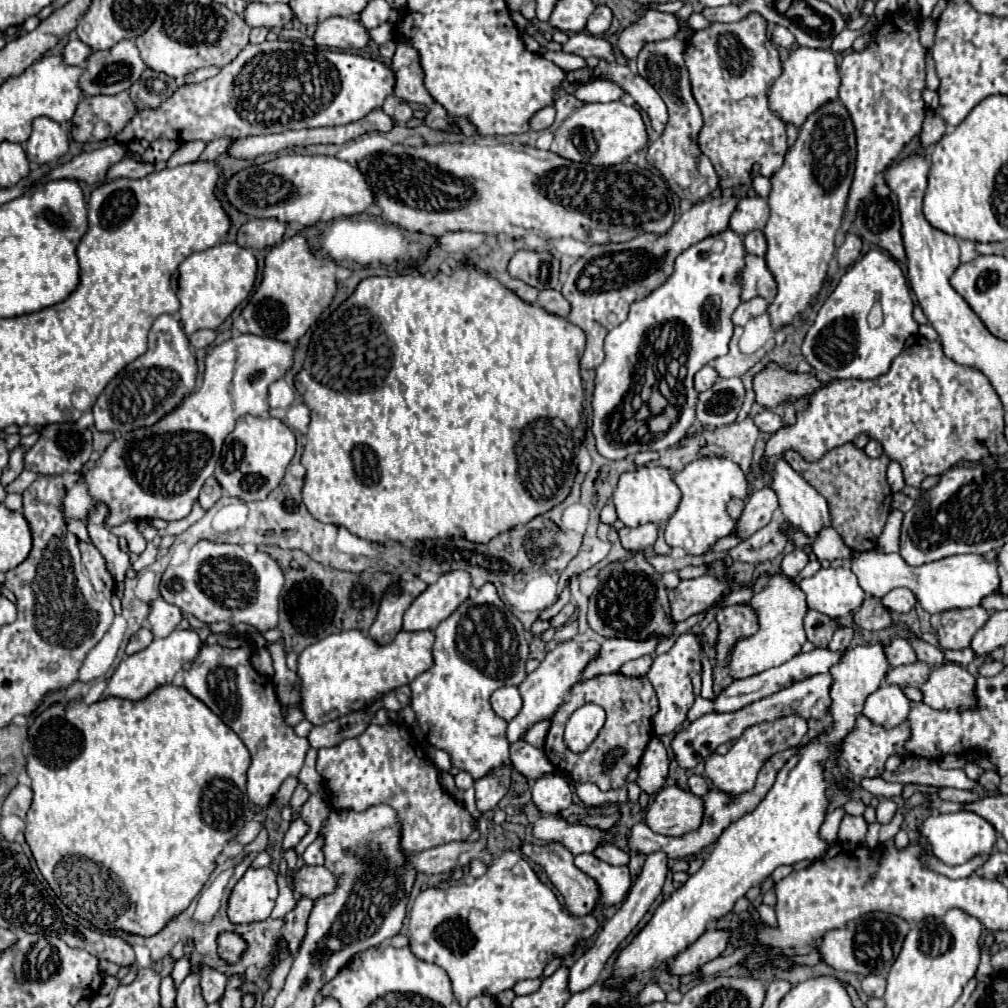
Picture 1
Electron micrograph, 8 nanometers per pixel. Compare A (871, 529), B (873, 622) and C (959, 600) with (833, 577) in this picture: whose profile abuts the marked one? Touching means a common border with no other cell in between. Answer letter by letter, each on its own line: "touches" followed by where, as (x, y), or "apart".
A: apart
B: touches (861, 603)
C: touches (857, 579)

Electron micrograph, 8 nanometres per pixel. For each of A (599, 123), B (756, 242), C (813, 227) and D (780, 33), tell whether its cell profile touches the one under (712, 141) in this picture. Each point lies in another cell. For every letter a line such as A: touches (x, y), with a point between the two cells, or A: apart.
A: apart
B: apart
C: touches (781, 164)
D: touches (774, 43)

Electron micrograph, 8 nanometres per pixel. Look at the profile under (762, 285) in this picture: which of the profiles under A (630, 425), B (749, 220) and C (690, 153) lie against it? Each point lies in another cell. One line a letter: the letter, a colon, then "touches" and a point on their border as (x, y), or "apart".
A: touches (739, 277)
B: apart
C: apart

